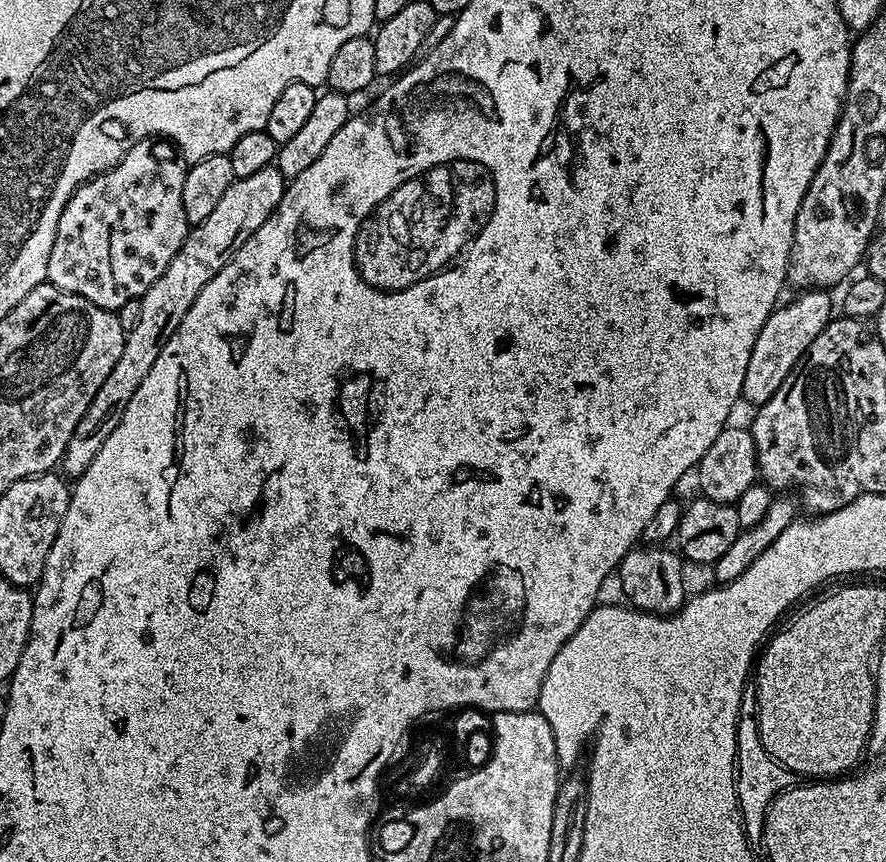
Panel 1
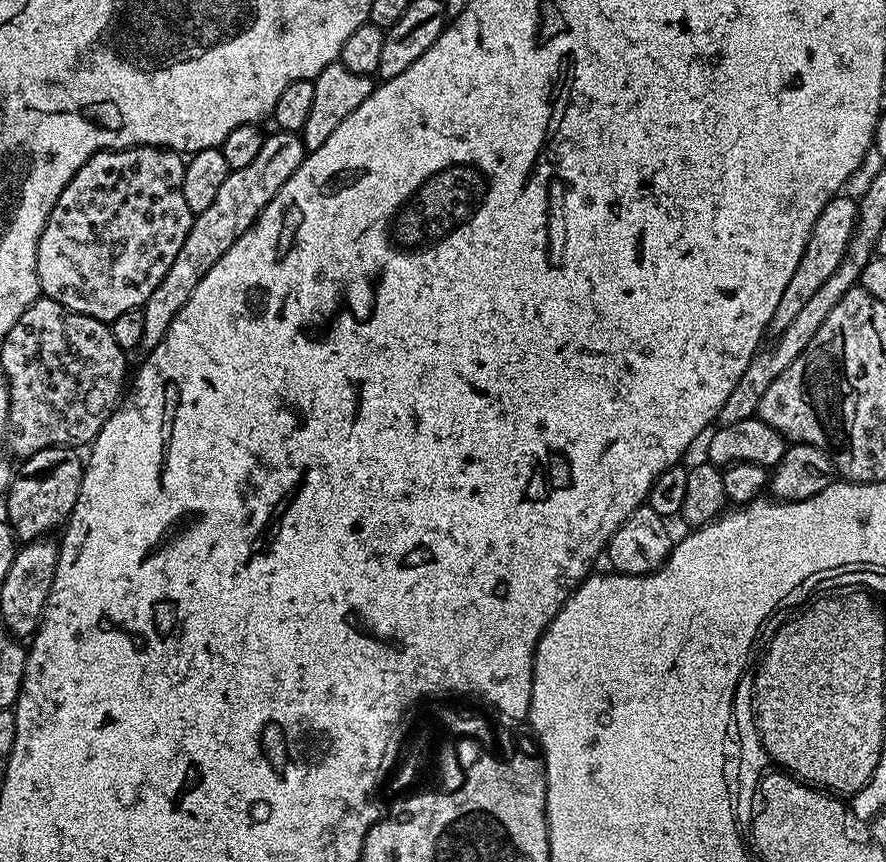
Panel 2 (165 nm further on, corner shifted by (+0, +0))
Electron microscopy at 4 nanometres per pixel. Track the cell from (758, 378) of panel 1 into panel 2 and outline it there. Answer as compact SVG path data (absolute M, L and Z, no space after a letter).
M837 194L822 210L822 214L818 214L818 222L814 222L814 230L806 242L806 250L798 262L798 270L794 270L790 283L786 285L786 290L782 293L782 302L778 302L778 310L774 310L774 318L768 324L769 333L779 334L782 330L786 330L786 326L794 322L798 310L802 310L802 306L810 302L810 297L816 293L818 286L822 286L822 282L826 282L826 278L830 278L830 274L838 270L848 249L850 238L856 232L858 211L857 201L844 195Z

